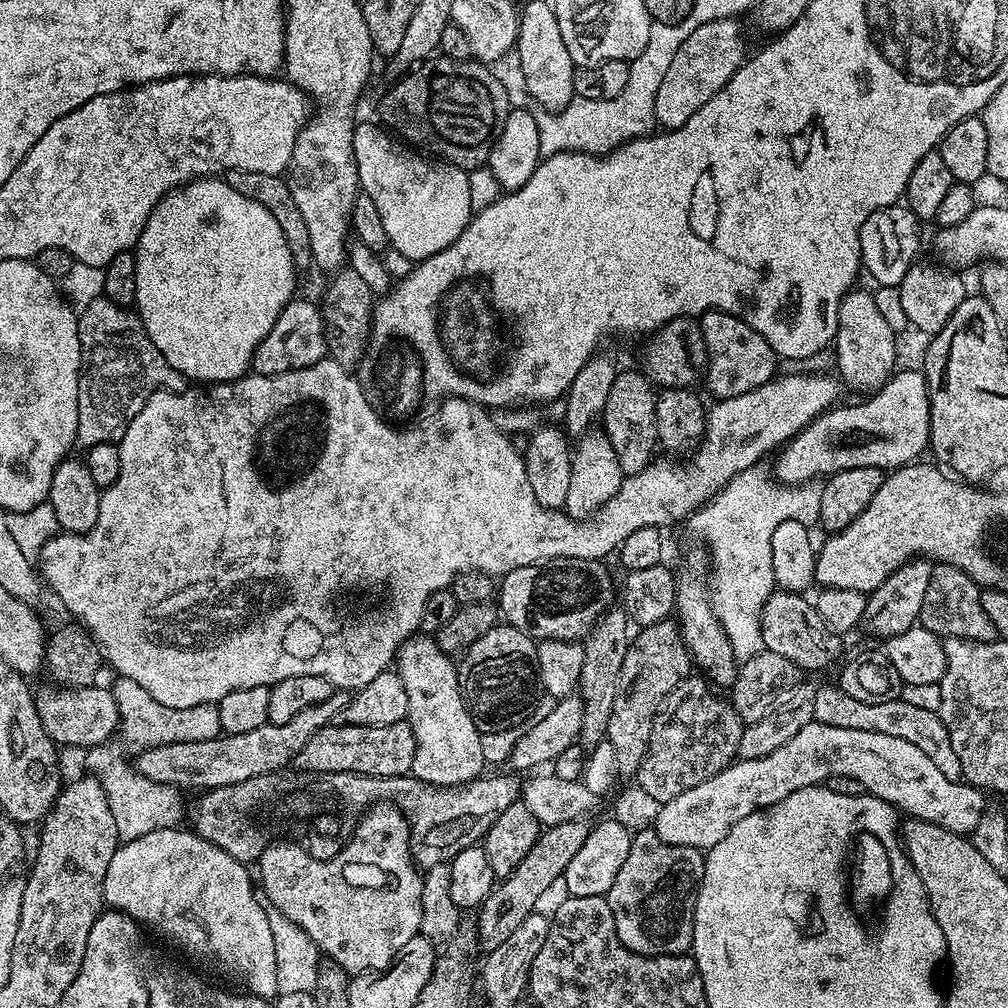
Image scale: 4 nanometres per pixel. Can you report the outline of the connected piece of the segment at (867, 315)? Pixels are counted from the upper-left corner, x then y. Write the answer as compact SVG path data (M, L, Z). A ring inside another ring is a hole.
M850 290L842 298L842 302L838 306L838 326L836 327L836 339L834 341L834 349L836 348L836 368L840 371L839 379L842 381L844 379L844 384L848 388L853 388L856 392L864 392L860 394L871 394L877 392L880 387L892 376L893 372L897 371L898 364L896 364L896 340L898 340L897 333L893 332L892 327L887 325L882 319L882 314L878 311L878 306L876 305L875 295L871 291L869 292L856 292L857 290Z

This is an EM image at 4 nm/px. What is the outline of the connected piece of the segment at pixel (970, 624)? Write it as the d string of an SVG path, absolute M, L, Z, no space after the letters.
M932 564L930 582L926 582L926 596L922 598L919 627L930 630L935 636L952 640L997 639L986 610L982 610L980 585L974 583L961 568L949 564Z

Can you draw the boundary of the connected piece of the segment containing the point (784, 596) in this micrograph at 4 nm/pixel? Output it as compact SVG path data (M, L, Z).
M773 591L762 610L760 625L765 649L774 654L782 654L782 658L790 658L790 662L794 662L797 668L808 673L828 668L839 658L841 637L831 632L826 622L822 622L813 601L804 598L795 592Z

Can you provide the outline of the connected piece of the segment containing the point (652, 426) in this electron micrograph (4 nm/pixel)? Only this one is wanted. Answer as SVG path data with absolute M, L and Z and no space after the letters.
M617 371L614 386L610 386L610 395L602 413L602 431L610 438L614 454L618 454L618 466L622 466L625 476L634 476L647 464L653 463L652 451L657 451L656 439L656 398L657 389L646 379L643 372Z

